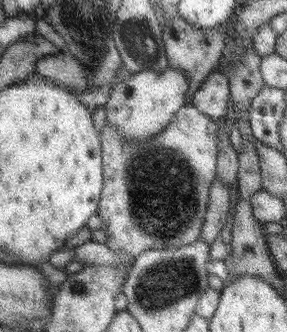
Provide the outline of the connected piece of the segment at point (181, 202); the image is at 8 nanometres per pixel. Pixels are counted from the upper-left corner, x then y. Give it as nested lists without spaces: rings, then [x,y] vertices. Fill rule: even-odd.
[[[187,103],[180,107],[176,117],[169,122],[161,132],[143,140],[123,140],[121,132],[115,124],[107,122],[101,129],[101,143],[103,143],[103,193],[101,193],[101,207],[98,211],[101,217],[101,231],[107,236],[105,246],[115,252],[124,252],[129,260],[135,260],[140,254],[148,250],[173,250],[182,246],[192,245],[203,235],[205,215],[208,215],[209,191],[216,181],[219,164],[220,139],[217,139],[217,123],[211,121],[208,115],[197,109],[193,104]]]

